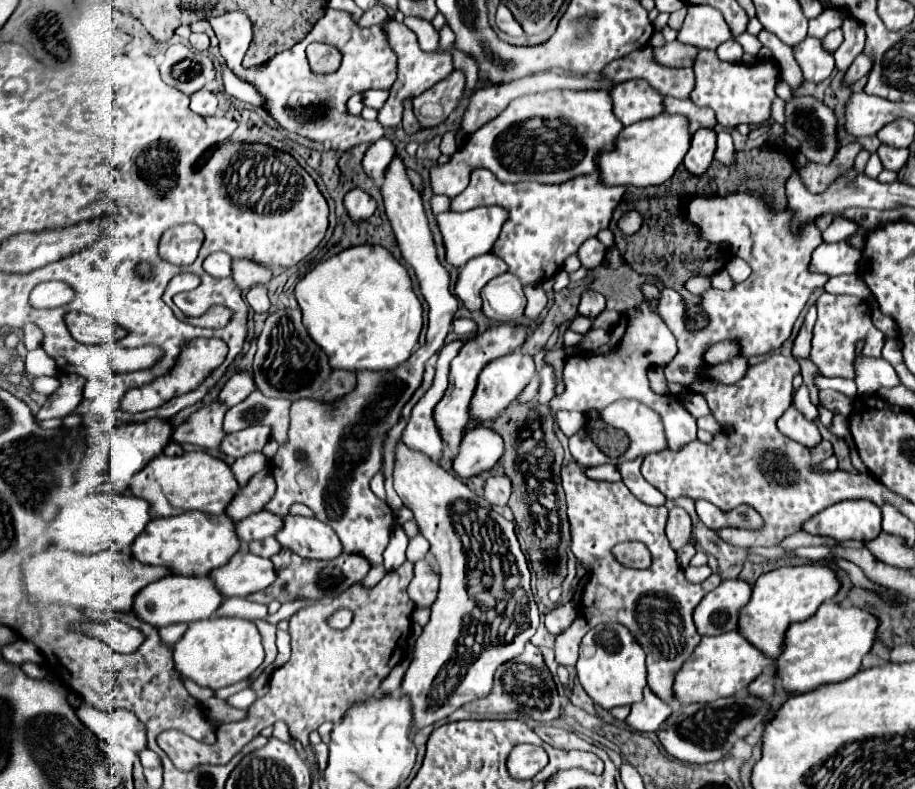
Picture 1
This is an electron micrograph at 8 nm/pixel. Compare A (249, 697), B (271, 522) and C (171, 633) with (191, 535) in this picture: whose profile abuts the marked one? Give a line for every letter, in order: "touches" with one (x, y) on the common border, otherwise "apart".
A: apart
B: touches (237, 535)
C: apart

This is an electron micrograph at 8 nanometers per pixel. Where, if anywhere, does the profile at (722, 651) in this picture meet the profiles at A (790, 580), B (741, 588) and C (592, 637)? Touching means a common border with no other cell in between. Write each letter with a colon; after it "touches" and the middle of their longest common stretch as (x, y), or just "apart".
A: touches (753, 645)
B: touches (719, 634)
C: apart

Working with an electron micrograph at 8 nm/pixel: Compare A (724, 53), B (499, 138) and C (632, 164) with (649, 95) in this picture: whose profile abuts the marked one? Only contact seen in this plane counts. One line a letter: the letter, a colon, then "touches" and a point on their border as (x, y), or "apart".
A: apart
B: touches (613, 109)
C: touches (645, 119)

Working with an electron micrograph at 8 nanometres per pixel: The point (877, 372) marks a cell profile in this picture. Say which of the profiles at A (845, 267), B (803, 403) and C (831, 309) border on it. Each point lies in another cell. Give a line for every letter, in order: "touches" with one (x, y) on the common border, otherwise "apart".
A: apart
B: apart
C: touches (852, 366)

